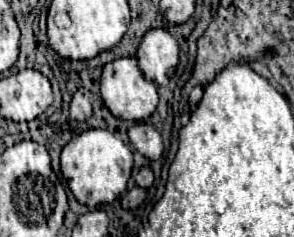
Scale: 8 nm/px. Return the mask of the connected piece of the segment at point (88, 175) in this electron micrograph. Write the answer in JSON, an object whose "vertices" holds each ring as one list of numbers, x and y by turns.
{"vertices":[[88,129,62,149,60,169,76,201,94,211,101,205,112,203,126,189,132,171,132,151,110,131]]}

